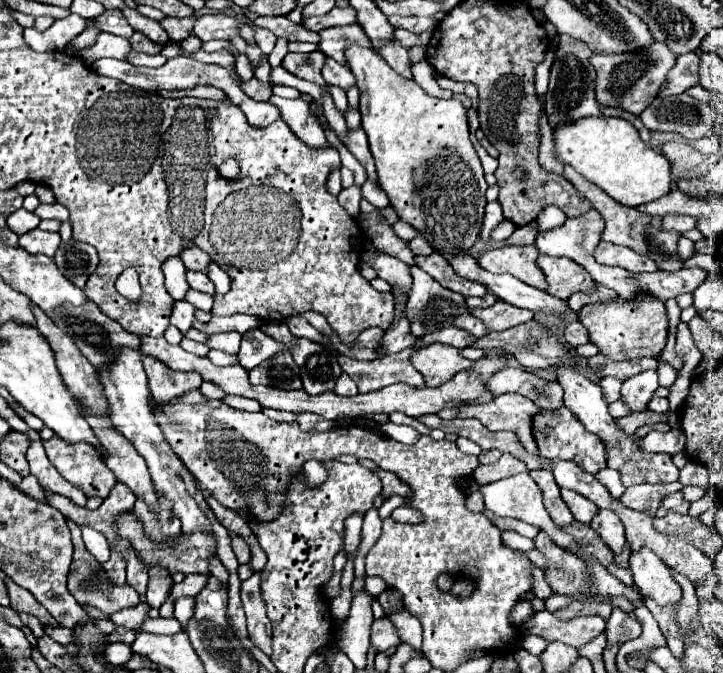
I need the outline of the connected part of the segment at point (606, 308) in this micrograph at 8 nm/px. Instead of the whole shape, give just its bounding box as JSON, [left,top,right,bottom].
[578,293,668,361]

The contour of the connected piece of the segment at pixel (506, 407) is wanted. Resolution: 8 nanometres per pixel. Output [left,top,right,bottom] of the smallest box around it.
[438,395,538,453]

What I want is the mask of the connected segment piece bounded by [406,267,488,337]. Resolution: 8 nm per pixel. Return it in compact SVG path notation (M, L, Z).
M410 267L410 273L414 279L414 285L410 291L410 299L406 303L406 317L410 321L410 333L414 337L424 337L442 327L458 327L458 329L468 331L474 337L482 337L488 333L488 327L480 319L476 319L468 313L464 297L440 287L428 273L420 271L420 267Z

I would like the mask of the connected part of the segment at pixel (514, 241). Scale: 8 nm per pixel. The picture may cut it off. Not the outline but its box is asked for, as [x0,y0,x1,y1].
[502,221,538,245]

